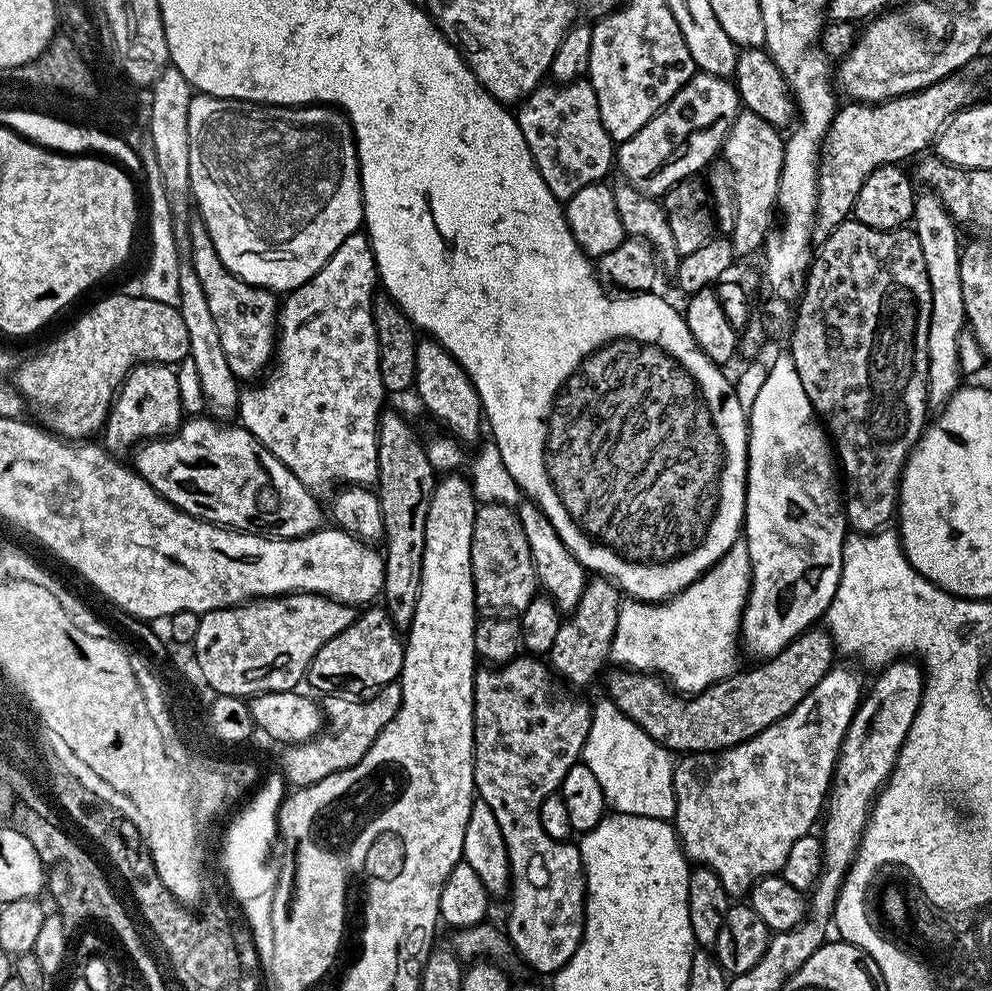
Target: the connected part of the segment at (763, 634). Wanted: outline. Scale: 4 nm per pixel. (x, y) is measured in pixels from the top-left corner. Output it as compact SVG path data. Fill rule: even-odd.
M790 354L776 356L772 364L767 365L766 382L762 382L762 390L758 390L758 398L754 398L748 418L748 485L746 486L746 502L744 503L744 527L742 529L743 543L750 550L752 563L752 585L748 591L748 601L744 604L743 618L740 620L740 635L742 648L753 656L753 661L763 662L771 660L791 642L795 636L801 636L817 623L816 620L827 613L830 602L838 590L838 582L842 574L842 550L846 535L846 517L844 515L844 501L842 499L842 484L838 479L838 460L834 455L830 437L812 408L810 398L806 398L806 390L802 390L802 378L798 378L798 370L794 366L794 358Z

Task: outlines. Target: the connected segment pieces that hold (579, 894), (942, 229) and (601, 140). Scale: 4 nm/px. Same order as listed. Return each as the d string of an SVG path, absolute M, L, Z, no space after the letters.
M520 654L509 664L484 666L477 671L472 699L472 765L476 792L479 799L490 806L508 851L508 869L512 871L512 905L508 908L506 927L508 943L515 955L520 955L534 971L554 974L574 958L574 950L578 950L582 942L584 897L588 891L579 847L568 840L550 838L550 834L542 830L540 807L547 796L559 789L566 770L583 757L593 705L576 696L567 696L559 688L561 685L555 679L548 680L548 676L549 665L532 654Z
M931 190L917 195L912 211L914 231L926 258L926 274L930 278L930 330L926 338L928 351L928 407L938 414L962 386L962 373L958 362L958 338L966 331L962 306L962 278L960 277L960 250L962 239L956 231L958 225L946 206Z
M587 79L569 84L541 83L520 101L514 115L526 146L530 146L538 174L542 174L542 182L550 186L550 194L556 200L567 202L582 186L601 183L611 168L613 171L614 141L602 126L598 94L594 94L594 86Z

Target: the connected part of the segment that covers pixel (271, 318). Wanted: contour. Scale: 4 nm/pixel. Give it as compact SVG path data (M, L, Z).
M195 223L188 228L188 240L192 243L190 263L198 282L202 282L210 315L214 318L214 326L218 326L218 338L226 354L226 362L230 362L233 376L241 381L248 380L244 382L255 381L274 360L278 339L277 293L269 292L267 288L255 288L253 284L242 282L230 274L230 270L222 266L203 223Z

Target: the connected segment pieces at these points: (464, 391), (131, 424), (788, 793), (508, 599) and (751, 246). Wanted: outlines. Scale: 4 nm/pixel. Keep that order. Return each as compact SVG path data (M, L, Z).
M424 338L416 345L416 382L414 392L420 395L424 408L436 420L445 424L447 431L456 440L465 445L475 445L481 439L482 409L480 395L472 384L472 379L440 343L431 338Z
M142 363L133 366L128 371L128 377L121 384L115 400L112 401L112 409L108 412L108 418L104 421L102 429L103 447L113 454L121 454L129 448L135 449L145 440L159 440L161 436L171 436L180 427L185 419L184 400L180 397L180 380L175 376L173 369L167 364Z
M833 666L824 675L822 682L818 682L818 686L814 686L814 690L810 690L810 694L806 698L802 698L802 702L798 702L798 706L794 706L794 710L790 710L790 714L786 714L786 718L782 718L778 722L774 722L774 726L762 730L762 734L758 734L733 748L726 748L722 752L694 752L685 755L681 759L684 761L679 761L676 764L676 773L674 774L674 794L676 795L674 827L677 836L680 838L680 847L684 849L684 854L689 861L714 870L714 874L718 874L718 878L722 878L722 886L726 886L729 897L747 897L760 877L775 876L783 873L786 858L790 855L790 846L794 846L794 842L798 842L798 838L809 835L815 829L812 828L815 824L817 827L832 786L832 778L836 770L836 759L840 757L840 747L844 741L844 735L850 726L852 715L856 713L856 707L859 706L861 699L862 687L860 688L859 674L852 668Z
M480 504L474 518L474 534L470 542L470 562L476 602L481 609L500 614L507 610L519 614L538 595L538 581L526 542L526 530L519 515L507 504Z
M742 110L724 140L722 160L728 163L732 192L736 195L736 225L730 233L732 250L737 257L748 256L763 246L764 235L772 224L784 161L784 140L781 133L758 118L758 114Z

